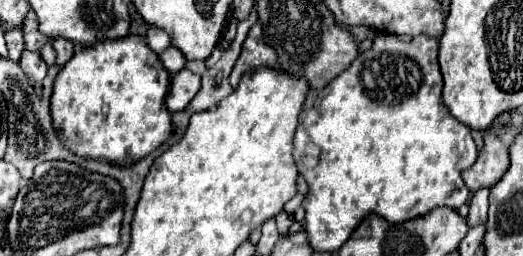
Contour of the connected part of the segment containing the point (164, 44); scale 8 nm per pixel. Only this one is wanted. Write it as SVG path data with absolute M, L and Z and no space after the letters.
M149 28L149 30L147 30L147 42L149 42L149 48L151 48L153 52L157 52L157 54L171 46L169 36L167 36L165 32L161 32L159 28Z

